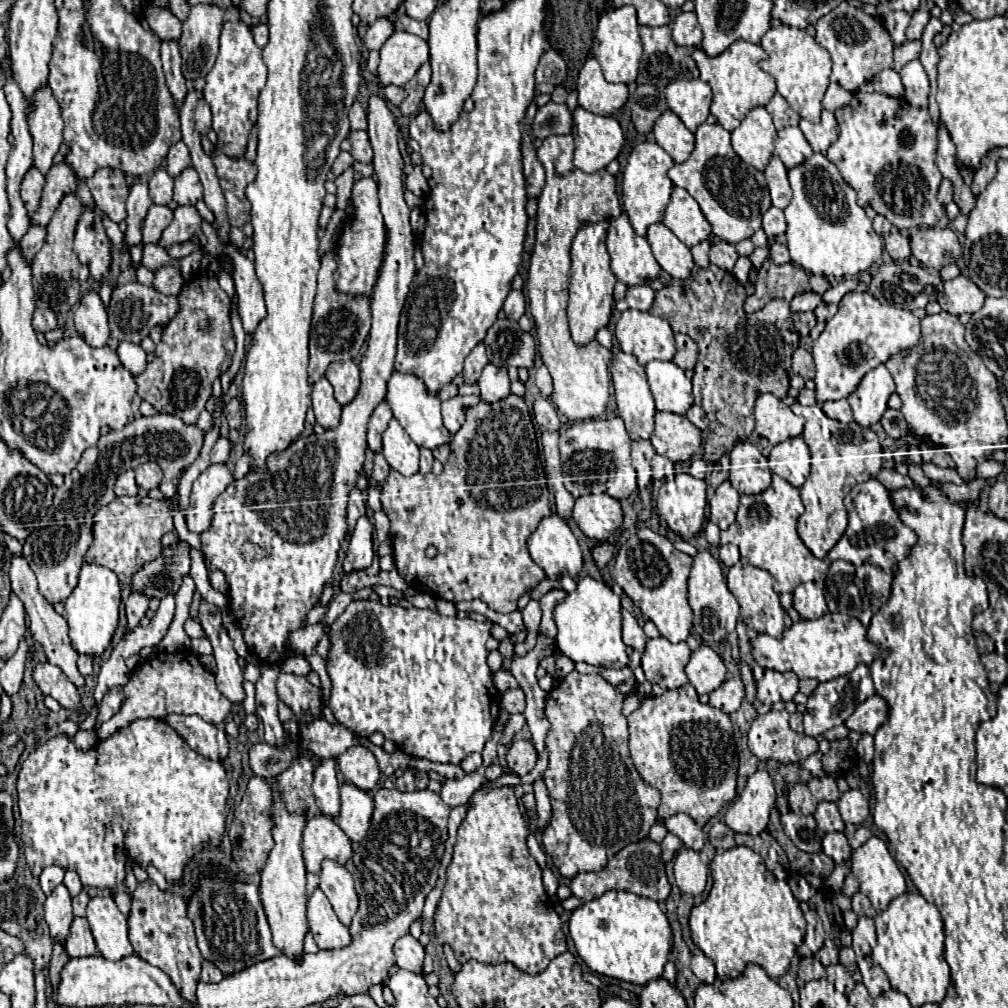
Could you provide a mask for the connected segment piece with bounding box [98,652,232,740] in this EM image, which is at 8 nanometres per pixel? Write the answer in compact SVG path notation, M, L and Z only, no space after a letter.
M158 652L144 660L136 670L132 670L130 680L124 684L124 704L118 714L114 714L108 722L100 726L98 738L106 740L112 736L112 732L124 728L124 724L130 724L138 718L162 718L170 712L174 714L198 714L206 722L220 724L226 720L226 716L232 710L232 702L216 688L216 678L212 672L208 672L196 654L192 652L176 652L166 654Z

